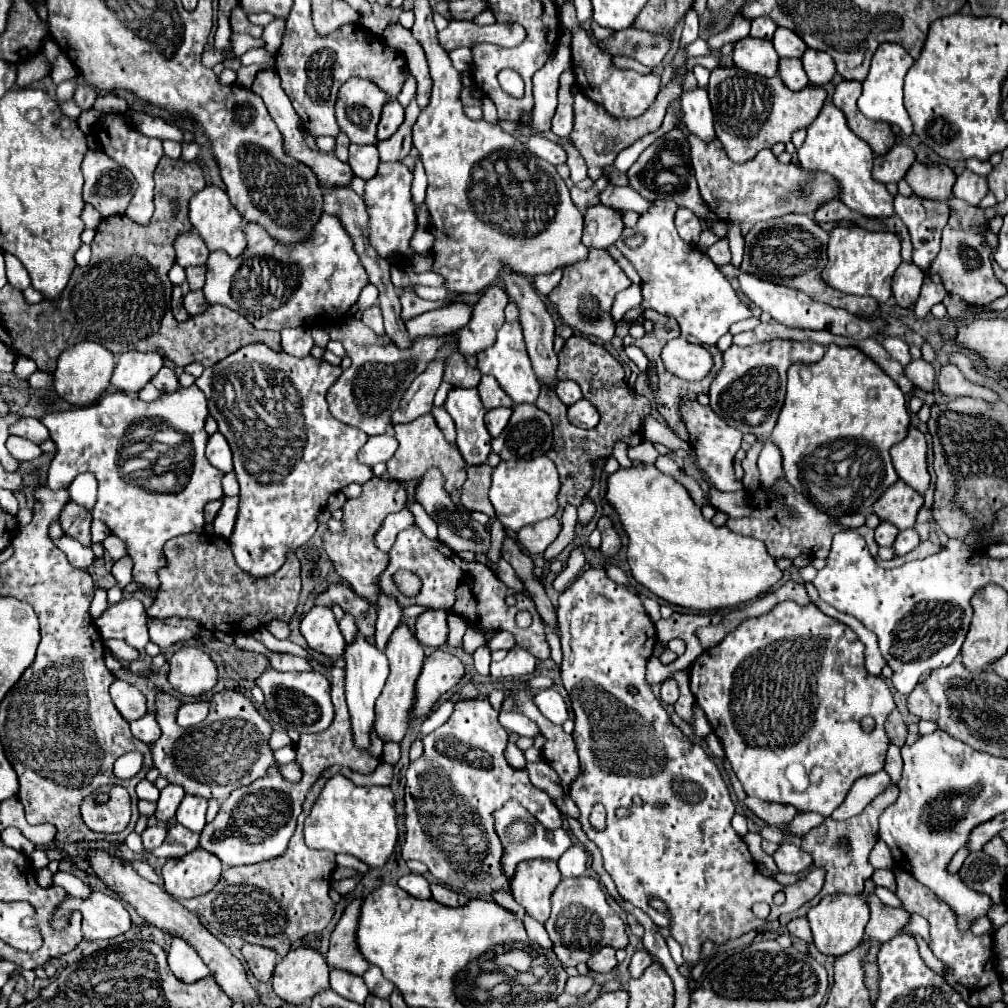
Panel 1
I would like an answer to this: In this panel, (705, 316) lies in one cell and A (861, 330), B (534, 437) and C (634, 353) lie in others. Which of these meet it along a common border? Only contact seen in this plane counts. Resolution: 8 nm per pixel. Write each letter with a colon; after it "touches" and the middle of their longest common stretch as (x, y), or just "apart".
A: touches (722, 274)
B: apart
C: apart

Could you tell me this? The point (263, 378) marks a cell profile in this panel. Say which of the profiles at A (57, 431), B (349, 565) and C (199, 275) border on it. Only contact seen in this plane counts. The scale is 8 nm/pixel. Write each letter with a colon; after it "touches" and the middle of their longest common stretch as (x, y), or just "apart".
A: touches (205, 396)
B: touches (367, 481)
C: apart

